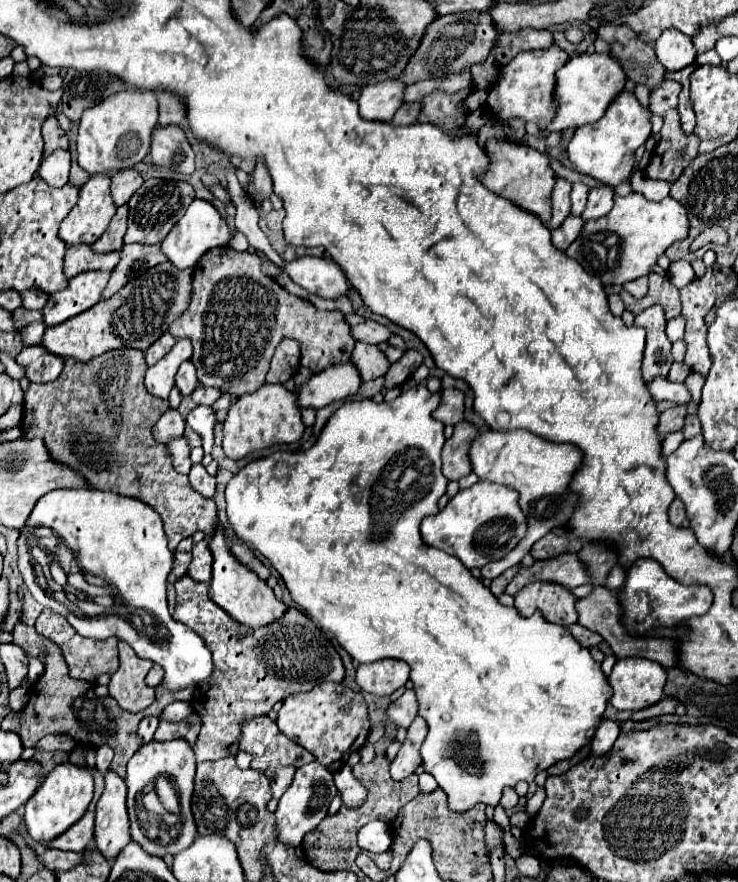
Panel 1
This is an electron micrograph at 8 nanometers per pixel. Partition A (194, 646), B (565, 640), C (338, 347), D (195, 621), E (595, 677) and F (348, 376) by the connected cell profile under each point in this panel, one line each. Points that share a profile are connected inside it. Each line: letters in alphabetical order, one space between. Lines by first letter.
A
B E
C
D
F

